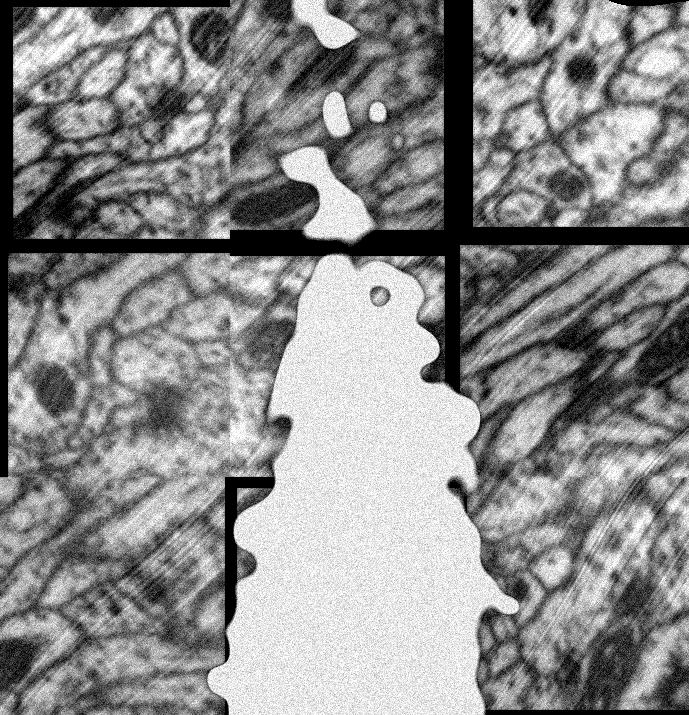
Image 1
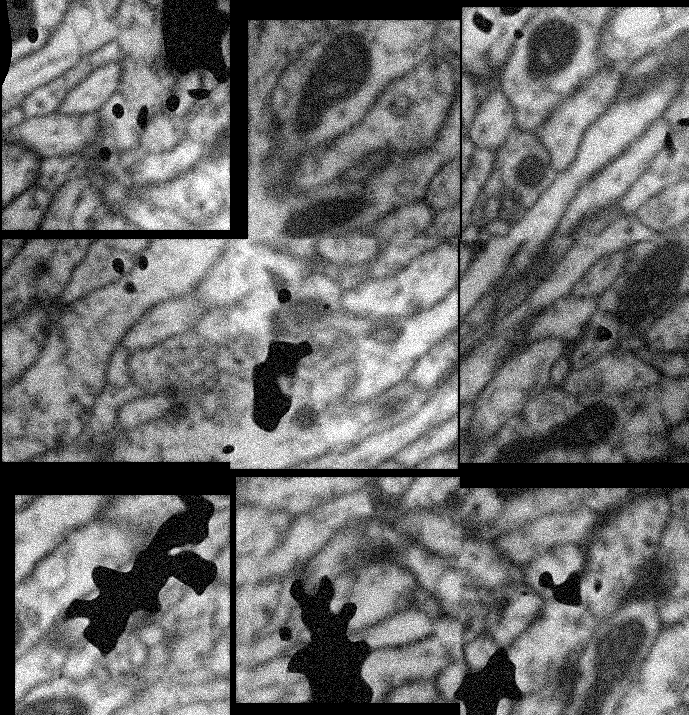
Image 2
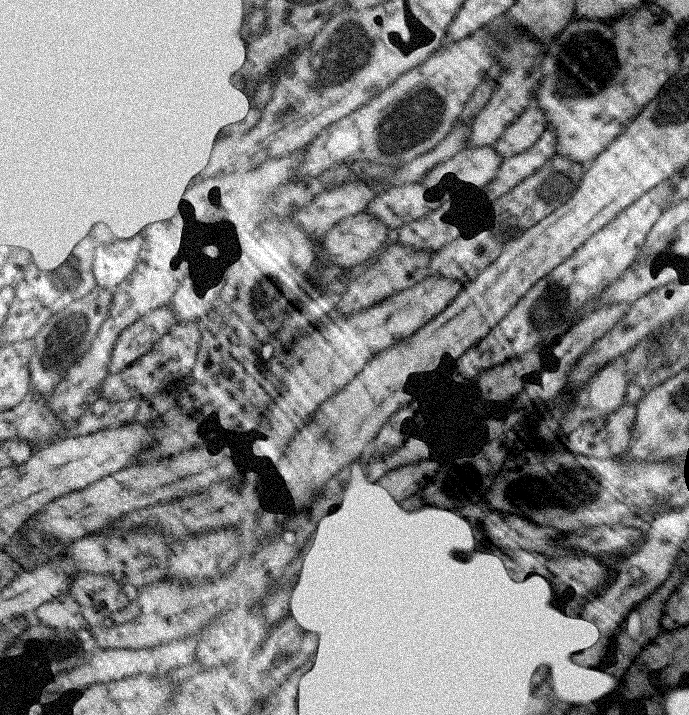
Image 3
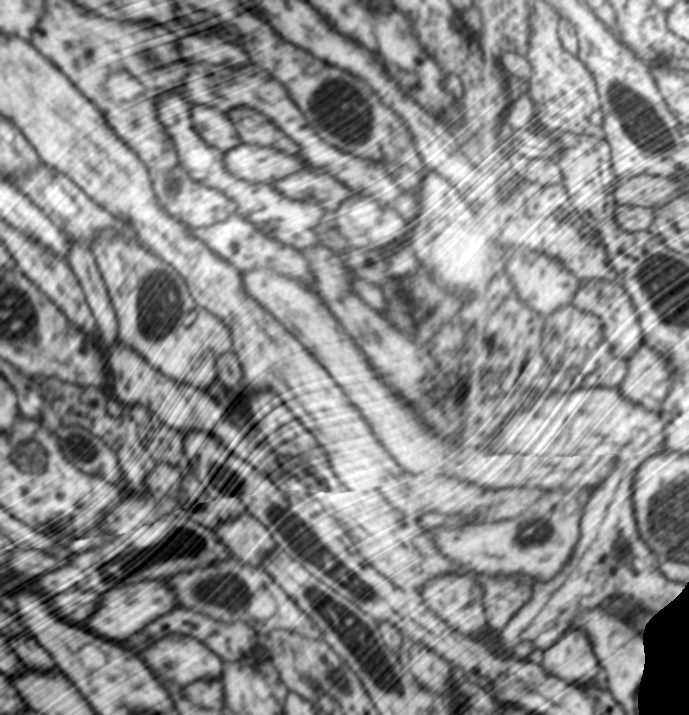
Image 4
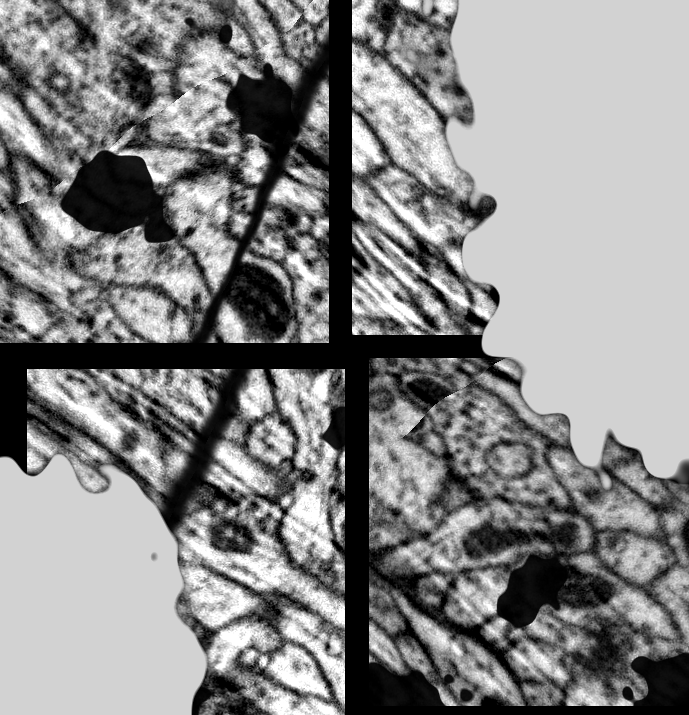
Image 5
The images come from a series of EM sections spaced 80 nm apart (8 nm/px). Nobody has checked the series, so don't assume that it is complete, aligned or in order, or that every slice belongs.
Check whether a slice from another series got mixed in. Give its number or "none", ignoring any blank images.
none

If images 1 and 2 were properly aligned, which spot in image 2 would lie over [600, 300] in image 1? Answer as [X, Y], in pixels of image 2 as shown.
[572, 246]

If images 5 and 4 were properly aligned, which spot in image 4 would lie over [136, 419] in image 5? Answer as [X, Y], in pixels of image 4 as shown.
[464, 408]

